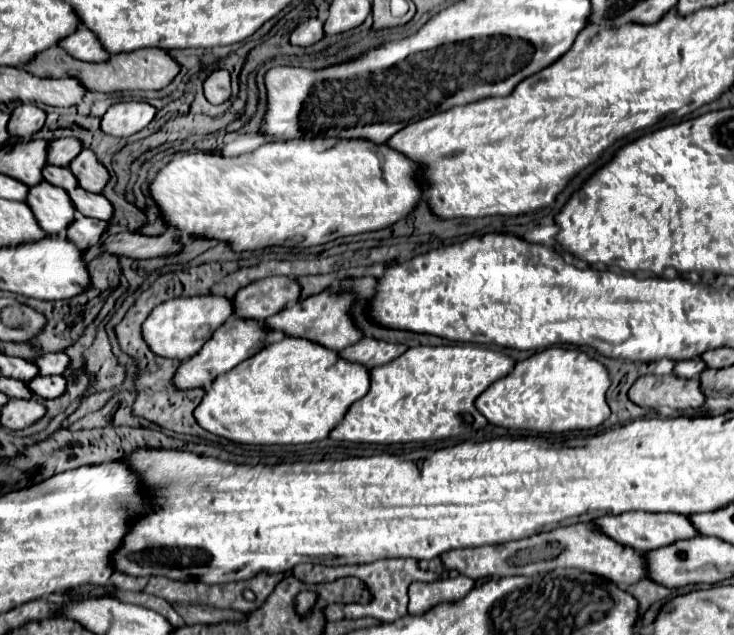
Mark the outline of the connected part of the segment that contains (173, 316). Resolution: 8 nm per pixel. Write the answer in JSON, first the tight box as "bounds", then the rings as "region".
{"bounds":[142,295,232,361],"region":[[[218,295],[178,297],[154,307],[154,311],[142,323],[142,337],[150,347],[150,351],[154,351],[154,355],[174,361],[186,361],[202,349],[202,345],[230,315],[232,315],[232,301],[226,297]]]}

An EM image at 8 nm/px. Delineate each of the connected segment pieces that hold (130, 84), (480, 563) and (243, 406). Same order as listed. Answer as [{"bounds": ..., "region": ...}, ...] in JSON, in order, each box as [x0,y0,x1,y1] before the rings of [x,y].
[{"bounds":[22,47,180,93],"region":[[[50,47],[50,51],[42,51],[38,59],[32,59],[22,67],[24,71],[30,71],[30,75],[46,77],[44,73],[58,73],[56,77],[74,77],[86,87],[86,91],[100,91],[100,93],[112,93],[112,91],[126,91],[126,89],[162,89],[166,87],[180,71],[178,63],[162,49],[138,49],[132,53],[120,53],[112,55],[108,61],[102,63],[84,63],[72,59],[64,49]]]},{"bounds":[442,523,646,589],"region":[[[576,523],[574,527],[558,527],[554,531],[542,531],[542,535],[532,535],[530,539],[518,539],[510,543],[500,543],[500,545],[482,545],[472,549],[446,551],[442,555],[442,563],[446,569],[456,569],[460,575],[466,575],[474,581],[482,577],[494,577],[494,579],[514,577],[514,575],[528,577],[542,571],[544,573],[554,571],[558,567],[576,567],[580,571],[602,575],[604,579],[610,579],[622,589],[646,577],[642,553],[608,539],[590,523]]]},{"bounds":[194,337,370,445],"region":[[[284,337],[282,341],[264,347],[254,357],[242,361],[228,373],[214,379],[210,391],[194,409],[198,425],[214,435],[248,445],[298,445],[326,439],[328,433],[342,419],[346,409],[366,395],[370,387],[370,373],[358,363],[346,363],[334,351],[324,349],[308,339]]]}]

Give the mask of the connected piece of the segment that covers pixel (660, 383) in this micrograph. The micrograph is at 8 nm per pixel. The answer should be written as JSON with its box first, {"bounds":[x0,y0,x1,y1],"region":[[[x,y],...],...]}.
{"bounds":[628,375,704,411],"region":[[[676,375],[638,377],[628,389],[628,399],[644,409],[672,407],[676,411],[682,411],[704,405],[704,393],[700,391],[698,377],[682,379]]]}

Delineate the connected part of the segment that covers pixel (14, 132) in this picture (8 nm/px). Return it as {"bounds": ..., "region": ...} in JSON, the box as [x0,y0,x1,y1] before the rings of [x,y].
{"bounds":[10,105,46,137],"region":[[[16,105],[10,113],[10,135],[12,137],[32,137],[42,129],[46,113],[36,105]]]}

